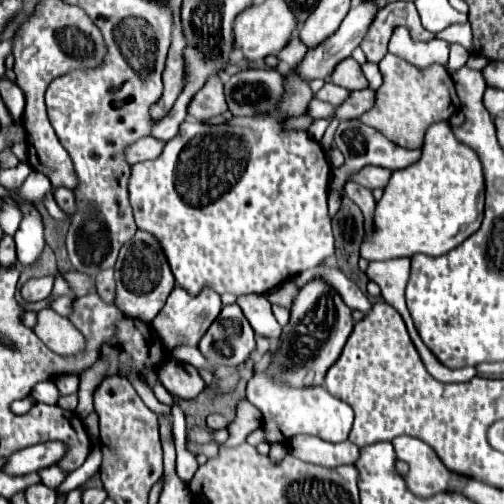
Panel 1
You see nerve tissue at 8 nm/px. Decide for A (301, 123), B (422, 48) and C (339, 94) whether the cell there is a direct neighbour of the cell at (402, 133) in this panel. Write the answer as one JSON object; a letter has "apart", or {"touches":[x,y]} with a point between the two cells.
{"A":"apart","B":{"touches":[414,65]},"C":"apart"}

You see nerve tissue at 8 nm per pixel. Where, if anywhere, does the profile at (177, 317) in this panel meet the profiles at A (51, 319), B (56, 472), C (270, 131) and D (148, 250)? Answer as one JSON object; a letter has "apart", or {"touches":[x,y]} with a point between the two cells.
{"A":"apart","B":"apart","C":{"touches":[200,291]},"D":{"touches":[163,304]}}

